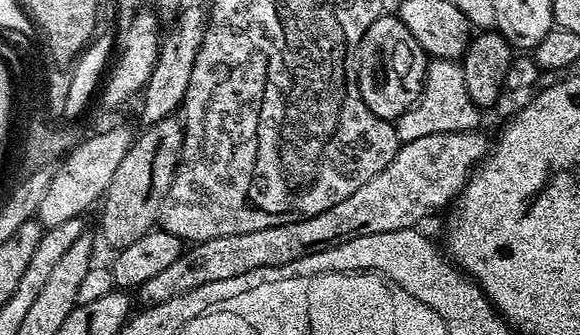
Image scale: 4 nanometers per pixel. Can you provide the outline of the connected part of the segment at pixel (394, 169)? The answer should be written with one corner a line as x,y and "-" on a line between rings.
481,131
449,132
448,134
427,134
424,138
405,141
398,153
373,178
368,178
360,190
348,194
344,202
336,202
336,206
328,206
328,210
320,210
312,218
304,218
296,222
288,222
280,226
268,226
268,230
248,230
248,234
224,234
224,238
208,238
183,247
180,258
172,262
160,274
148,278
136,290
139,305
163,304
180,294
188,294
188,290
196,290
196,286
208,286
208,282
224,282
224,278
236,278
236,274
248,274
248,270
260,270
272,266
284,266
288,262
296,262
313,252
332,248
344,240
371,236
372,234
388,234
392,230
404,230
421,225
425,216
438,212
453,201
462,185
470,179
470,173
488,151
488,140
481,136

